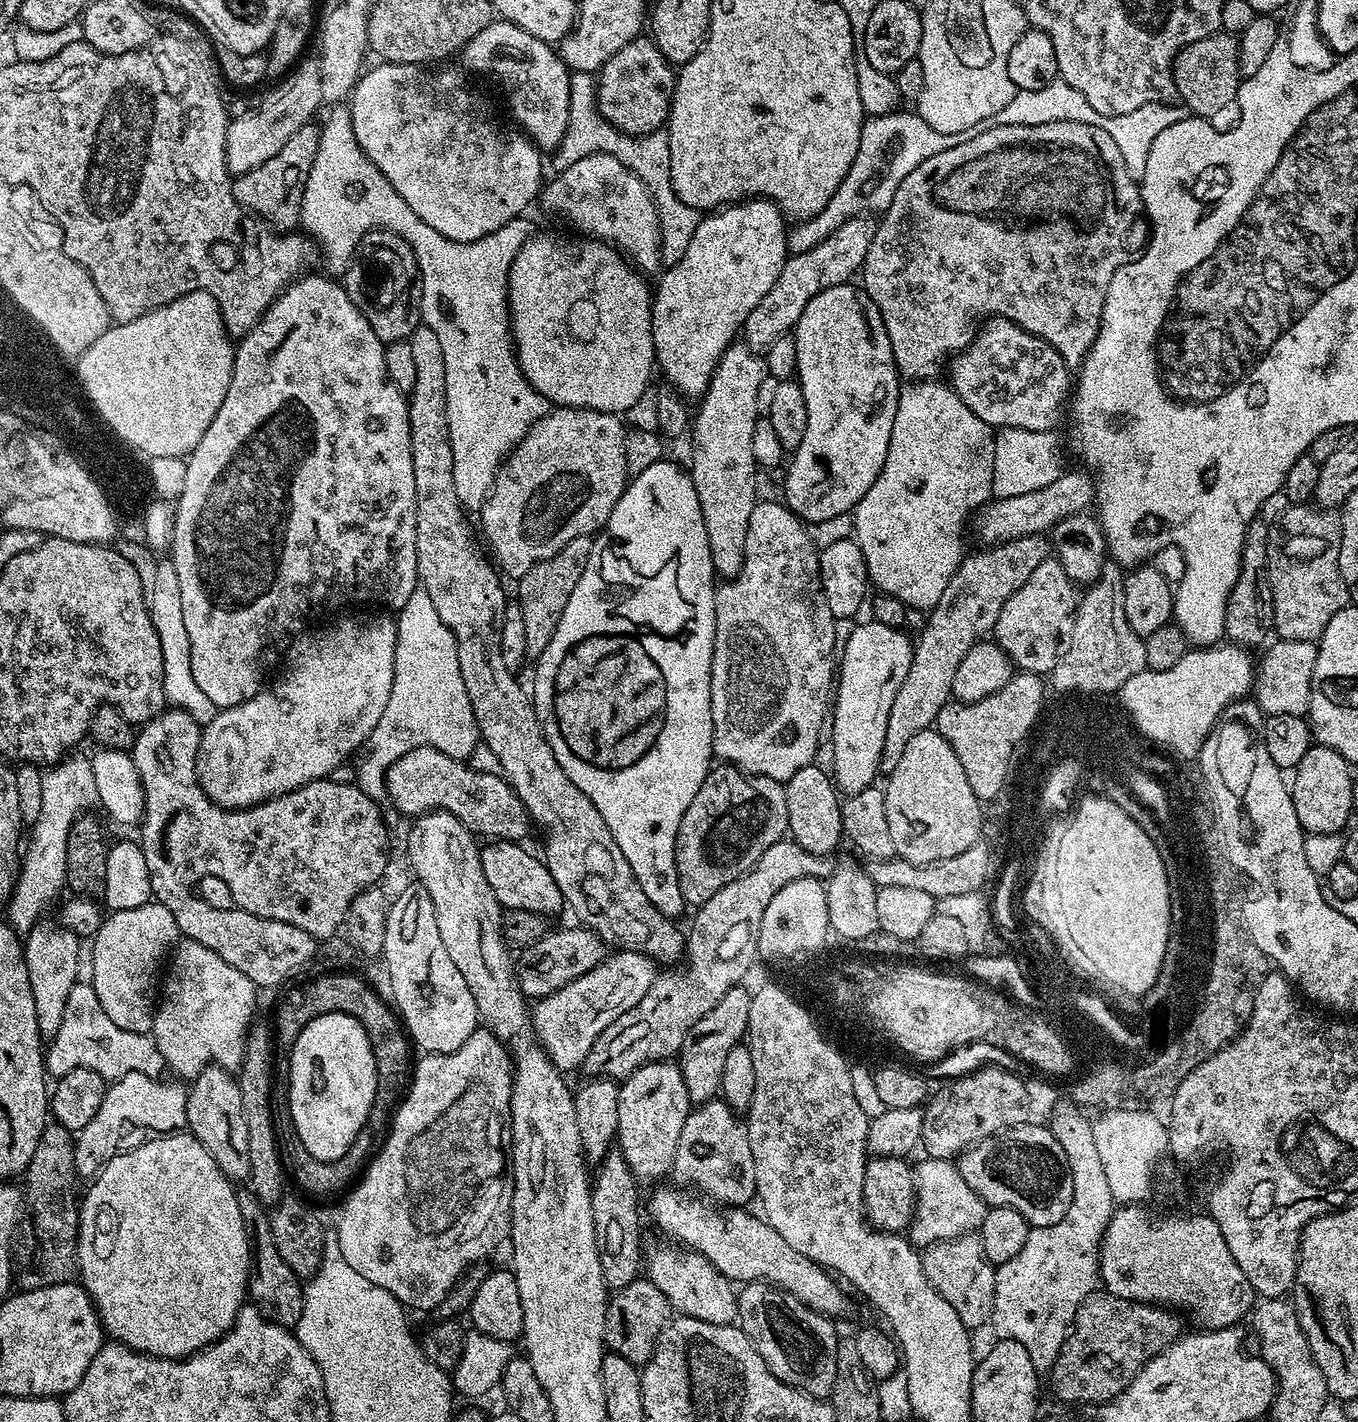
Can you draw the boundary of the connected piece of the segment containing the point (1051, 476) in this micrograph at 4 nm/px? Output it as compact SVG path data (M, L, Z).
M1002 427L995 431L993 481L995 499L1012 498L1033 493L1052 484L1065 471L1062 450L1055 431L1024 430L1022 427Z

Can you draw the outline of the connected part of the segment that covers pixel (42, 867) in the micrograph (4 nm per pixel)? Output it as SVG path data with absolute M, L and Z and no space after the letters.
M69 754L51 765L42 778L42 814L31 825L32 838L28 850L23 851L18 868L16 887L8 900L7 923L18 934L26 934L41 919L44 907L65 887L66 842L72 823L82 815L91 813L98 804L98 786L94 786L94 770L87 755Z

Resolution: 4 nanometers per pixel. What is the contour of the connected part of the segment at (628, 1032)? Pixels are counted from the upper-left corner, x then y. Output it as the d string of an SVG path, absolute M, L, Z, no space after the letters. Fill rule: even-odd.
M791 838L774 842L774 846L770 846L770 850L766 850L766 854L762 854L762 858L758 858L758 862L749 872L734 878L734 882L722 886L722 890L718 890L718 894L714 894L714 898L710 898L705 904L701 904L695 909L696 917L693 918L692 925L686 928L688 968L676 966L671 970L661 971L650 986L650 990L646 990L646 994L642 994L642 1002L638 1002L638 1006L634 1006L629 1012L622 1014L622 1018L610 1022L610 1026L606 1026L606 1030L602 1030L602 1034L598 1034L594 1046L590 1046L590 1054L586 1054L582 1065L583 1071L588 1071L587 1075L592 1078L623 1078L655 1060L672 1060L679 1053L694 1022L698 1022L698 1018L702 1018L702 1014L714 1010L714 1006L718 1006L722 994L730 991L737 982L743 981L740 979L751 970L752 963L758 960L756 947L760 937L762 914L766 914L766 906L770 906L770 898L774 898L774 894L778 894L778 890L782 890L782 886L786 886L798 878L807 876L827 878L831 876L833 869L832 856L810 854L810 850L802 850L802 846L798 846L796 841Z

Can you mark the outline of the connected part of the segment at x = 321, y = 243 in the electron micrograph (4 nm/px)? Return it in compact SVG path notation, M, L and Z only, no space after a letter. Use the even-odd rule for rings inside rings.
M336 106L329 112L332 113L329 114L328 121L322 124L320 128L318 154L314 154L314 162L310 166L310 174L306 178L306 186L302 194L302 206L300 207L299 227L314 241L319 255L322 257L322 264L324 260L325 266L329 268L325 269L332 274L343 273L352 260L352 255L358 246L358 242L368 232L377 230L393 232L402 237L414 250L414 258L420 267L420 319L423 327L434 330L434 335L436 335L438 342L442 346L442 358L446 361L446 418L450 426L450 450L454 450L454 490L458 490L458 498L462 507L466 510L479 510L484 504L484 499L488 497L489 490L492 488L496 471L500 469L504 459L508 457L508 453L550 411L549 400L542 394L538 394L538 390L534 390L534 386L530 386L530 382L522 374L520 364L516 361L516 353L512 342L512 330L508 319L508 275L510 274L510 266L514 262L518 250L522 250L522 246L533 235L534 229L532 229L532 224L528 221L528 218L521 218L506 222L498 230L494 230L494 234L486 234L469 244L459 244L453 240L448 240L442 234L438 234L438 230L434 230L434 226L426 226L426 222L422 222L422 218L418 218L418 214L414 214L414 210L410 210L410 206L406 206L406 198L402 198L402 194L398 194L398 190L394 190L394 186L390 186L390 182L386 182L382 170L378 170L378 166L374 166L374 162L370 162L370 158L366 158L362 146L358 146L358 138L354 138L354 126L352 125L352 119L347 107Z

